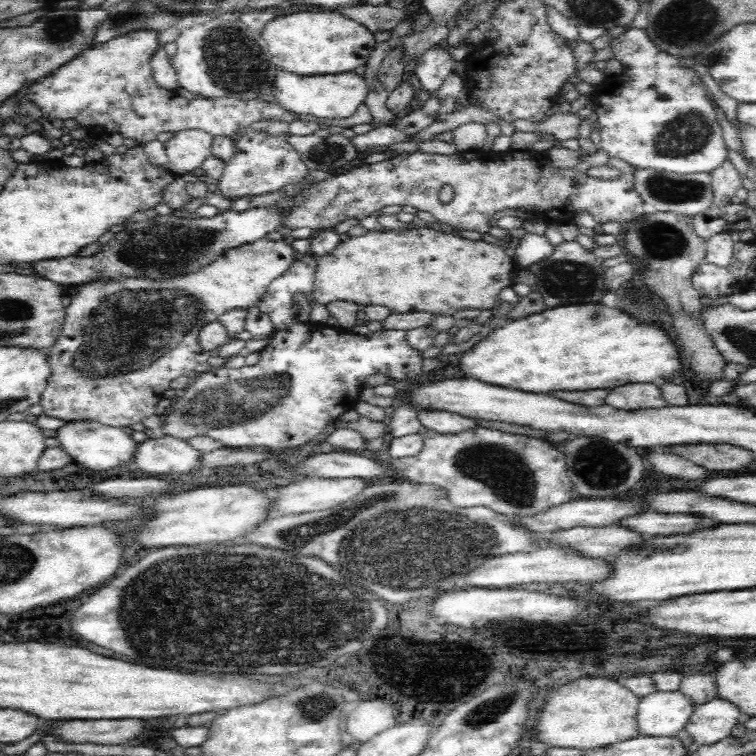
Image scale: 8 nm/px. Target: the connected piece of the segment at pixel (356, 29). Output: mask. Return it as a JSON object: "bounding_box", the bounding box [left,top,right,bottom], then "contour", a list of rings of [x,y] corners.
{"bounding_box":[262,9,376,76],"contour":[[[314,9],[278,16],[264,24],[262,39],[268,44],[269,56],[279,71],[300,76],[338,74],[353,71],[368,62],[376,48],[374,34],[360,24],[334,11]]]}

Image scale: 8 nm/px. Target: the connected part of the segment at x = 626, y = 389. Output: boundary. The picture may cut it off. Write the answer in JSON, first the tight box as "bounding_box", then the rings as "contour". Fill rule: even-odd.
{"bounding_box":[606,382,668,410],"contour":[[[660,382],[646,384],[624,384],[612,390],[612,396],[606,398],[606,404],[622,410],[646,410],[646,408],[666,408],[668,401],[662,397]]]}

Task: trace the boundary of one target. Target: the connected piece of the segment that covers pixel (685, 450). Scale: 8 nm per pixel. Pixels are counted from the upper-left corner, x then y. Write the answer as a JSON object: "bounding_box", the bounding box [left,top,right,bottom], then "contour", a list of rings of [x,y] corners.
{"bounding_box":[672,445,754,472],"contour":[[[677,445],[672,451],[708,472],[742,470],[754,460],[754,454],[732,445]]]}

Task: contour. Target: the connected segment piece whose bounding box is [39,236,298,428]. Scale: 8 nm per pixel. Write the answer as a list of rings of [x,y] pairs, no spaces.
[[[267,236],[252,244],[226,250],[214,262],[186,274],[166,275],[158,280],[139,275],[116,275],[80,283],[65,307],[61,334],[48,348],[52,376],[39,402],[43,413],[67,422],[88,420],[116,428],[132,426],[156,414],[155,405],[164,398],[170,381],[194,371],[210,358],[210,353],[200,346],[200,330],[228,310],[250,309],[256,305],[267,286],[287,271],[296,257],[289,240],[274,241]]]

